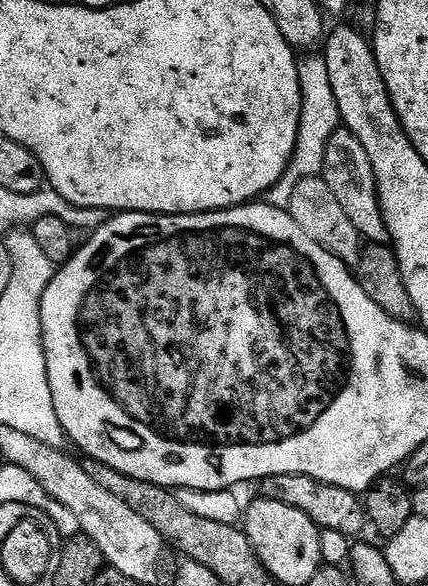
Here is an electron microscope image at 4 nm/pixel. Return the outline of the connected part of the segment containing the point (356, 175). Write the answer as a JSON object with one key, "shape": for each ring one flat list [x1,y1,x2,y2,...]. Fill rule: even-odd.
{"shape":[[339,126,332,134,332,138,328,138,321,177,328,182,328,186,332,186,332,194,336,194,340,206,344,206,352,226,356,226,363,241,384,245,391,243,390,230,378,201,378,187,376,174,372,170,372,161,368,159,368,153,364,151,360,138,356,138,356,134,349,132,345,126]]}

